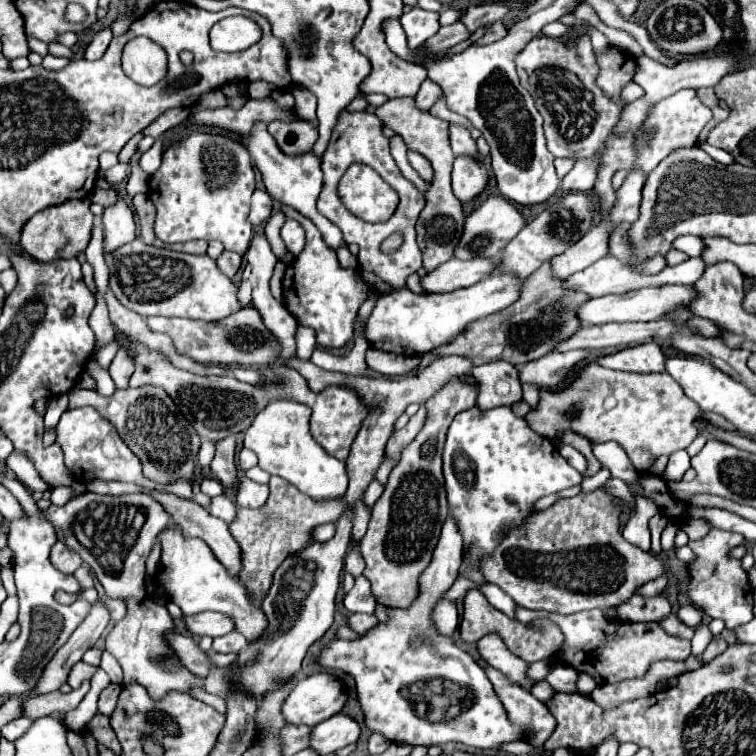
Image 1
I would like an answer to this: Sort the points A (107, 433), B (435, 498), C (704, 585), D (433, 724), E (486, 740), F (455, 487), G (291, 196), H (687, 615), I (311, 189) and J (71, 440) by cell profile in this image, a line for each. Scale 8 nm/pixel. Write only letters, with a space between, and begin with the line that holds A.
A J
B
C
D E
F
G I
H

